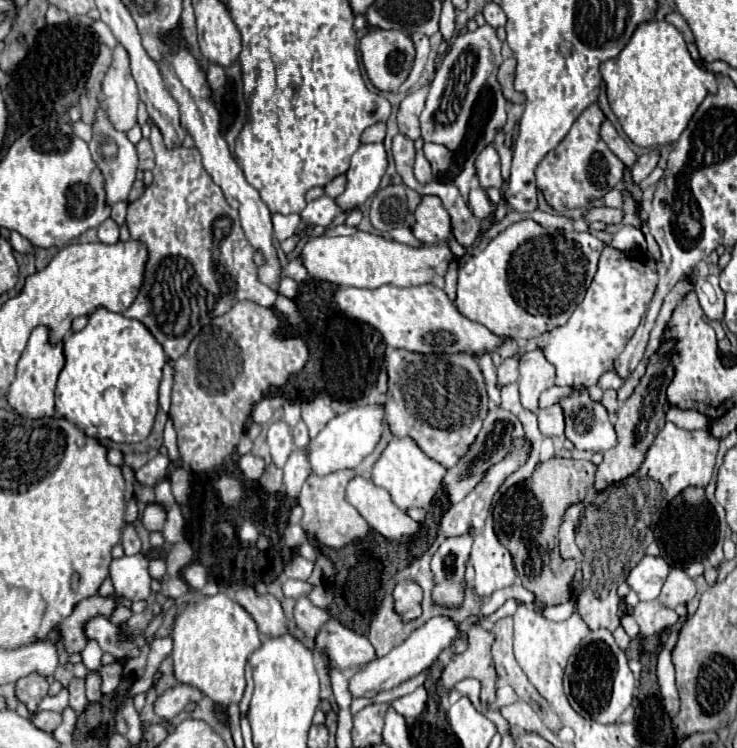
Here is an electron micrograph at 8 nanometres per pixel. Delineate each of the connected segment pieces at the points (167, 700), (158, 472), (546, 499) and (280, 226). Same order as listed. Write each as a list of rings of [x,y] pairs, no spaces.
[[[177,684],[175,688],[163,692],[157,702],[155,702],[155,714],[169,720],[173,716],[177,716],[181,710],[185,710],[185,706],[189,702],[199,702],[203,698],[203,692],[193,688],[193,686],[183,686]]]
[[[157,454],[153,460],[149,460],[143,468],[139,468],[135,472],[135,480],[141,484],[141,486],[155,486],[163,476],[165,476],[165,470],[167,470],[167,464],[169,464],[169,458],[163,456],[163,454]]]
[[[551,458],[539,464],[529,480],[509,488],[495,506],[493,520],[499,542],[511,552],[523,586],[547,606],[555,606],[569,600],[575,560],[565,560],[559,554],[557,534],[565,510],[585,498],[587,490],[593,486],[595,472],[597,466],[589,460]]]
[[[275,212],[275,214],[271,214],[271,220],[273,220],[273,236],[275,236],[277,242],[283,242],[283,240],[291,238],[297,232],[299,224],[301,224],[301,216],[299,214],[283,216],[283,214]]]

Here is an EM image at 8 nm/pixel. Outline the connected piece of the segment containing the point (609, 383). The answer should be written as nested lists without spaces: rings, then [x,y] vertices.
[[[609,370],[609,372],[605,372],[605,374],[599,378],[599,382],[597,382],[597,386],[599,386],[601,390],[609,390],[609,388],[613,388],[613,390],[619,390],[623,384],[625,384],[625,378],[617,376],[617,372],[615,372],[615,370]]]

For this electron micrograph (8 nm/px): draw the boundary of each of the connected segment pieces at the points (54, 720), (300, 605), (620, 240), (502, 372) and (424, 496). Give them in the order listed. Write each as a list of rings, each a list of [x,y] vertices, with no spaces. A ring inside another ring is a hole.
[[[39,712],[33,724],[45,732],[53,732],[61,724],[61,714],[59,712]]]
[[[299,598],[295,604],[295,624],[309,636],[313,638],[317,634],[317,630],[325,624],[325,620],[329,618],[327,610],[317,608],[311,604],[309,598]]]
[[[623,226],[615,232],[613,240],[609,242],[611,248],[617,248],[617,250],[631,250],[631,248],[645,248],[645,236],[639,228],[633,228],[633,226]]]
[[[509,358],[497,368],[497,386],[499,388],[503,388],[505,384],[511,384],[511,382],[517,380],[517,366],[519,366],[519,360]]]
[[[395,438],[389,442],[389,446],[383,450],[381,458],[373,466],[373,482],[385,488],[401,510],[427,508],[435,492],[441,488],[441,480],[445,478],[445,472],[447,468],[425,456],[423,450],[411,438]]]

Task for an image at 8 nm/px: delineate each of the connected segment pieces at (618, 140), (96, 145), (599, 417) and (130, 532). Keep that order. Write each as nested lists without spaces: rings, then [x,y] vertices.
[[[609,120],[603,122],[603,126],[601,126],[601,136],[603,136],[605,144],[611,148],[611,152],[631,170],[631,168],[635,166],[635,162],[637,162],[637,154],[635,154],[635,152],[627,146],[627,142],[617,134],[617,130],[613,128],[613,124],[611,124]]]
[[[99,108],[97,120],[93,124],[93,140],[89,142],[89,150],[93,154],[93,162],[97,164],[97,168],[101,168],[101,174],[105,176],[105,204],[113,206],[117,202],[127,202],[137,174],[137,152],[123,132],[113,130],[103,108]]]
[[[575,386],[575,392],[561,400],[565,410],[565,436],[579,450],[607,452],[617,444],[613,424],[601,402],[587,396],[583,386]]]
[[[125,526],[123,528],[121,544],[123,544],[127,556],[133,556],[133,554],[139,554],[141,552],[141,540],[139,540],[139,536],[137,536],[137,532],[135,532],[133,526]]]

